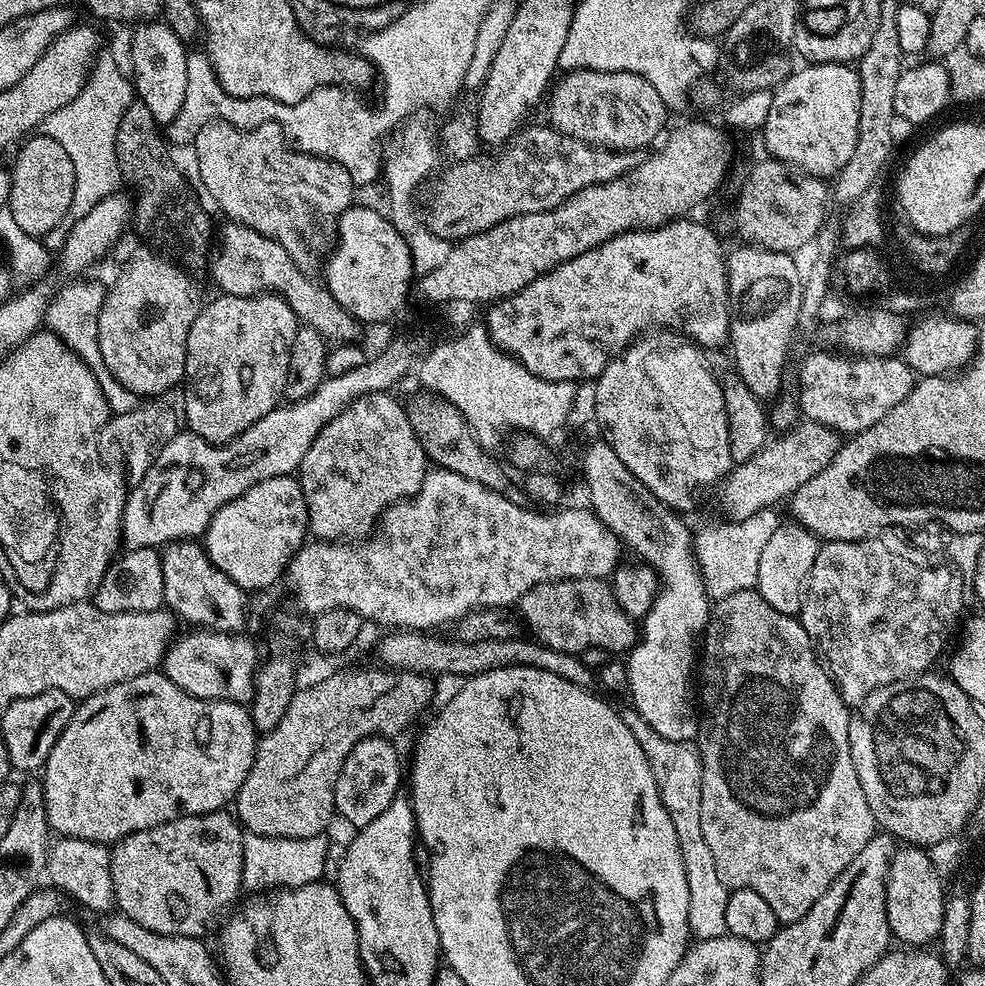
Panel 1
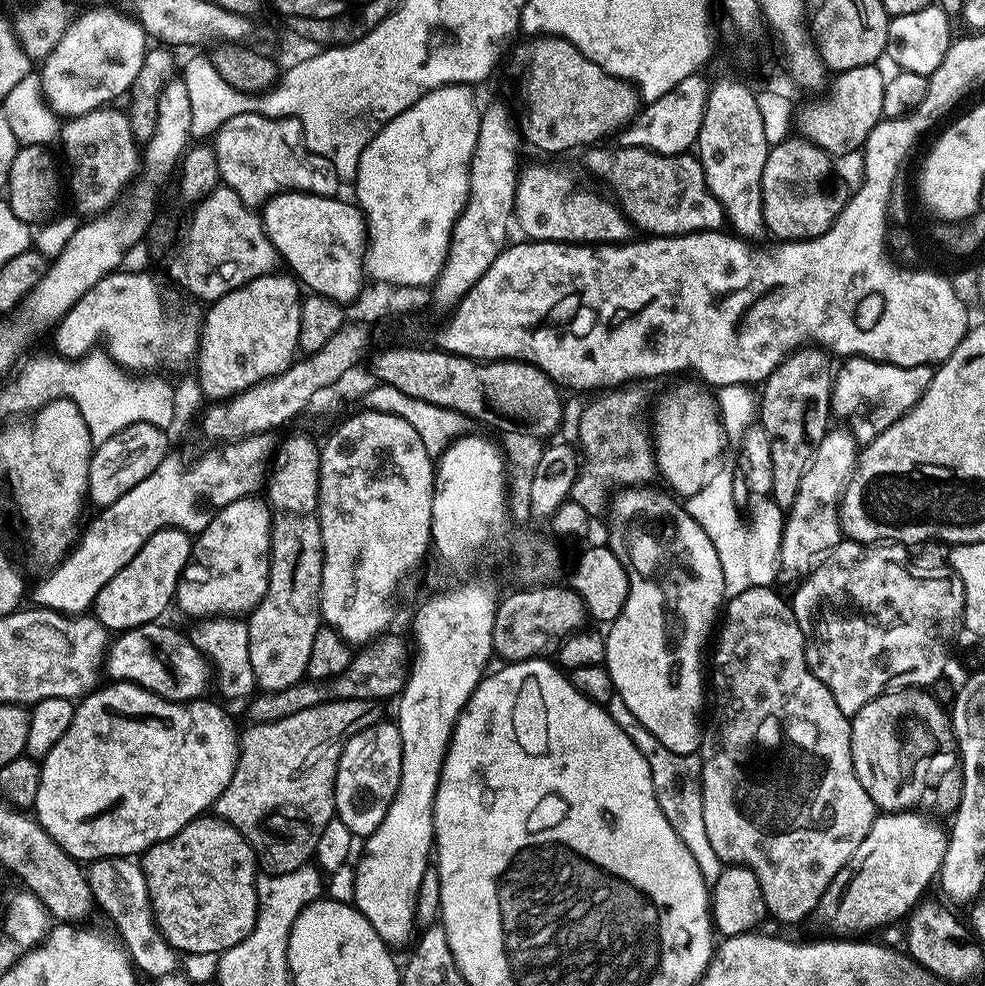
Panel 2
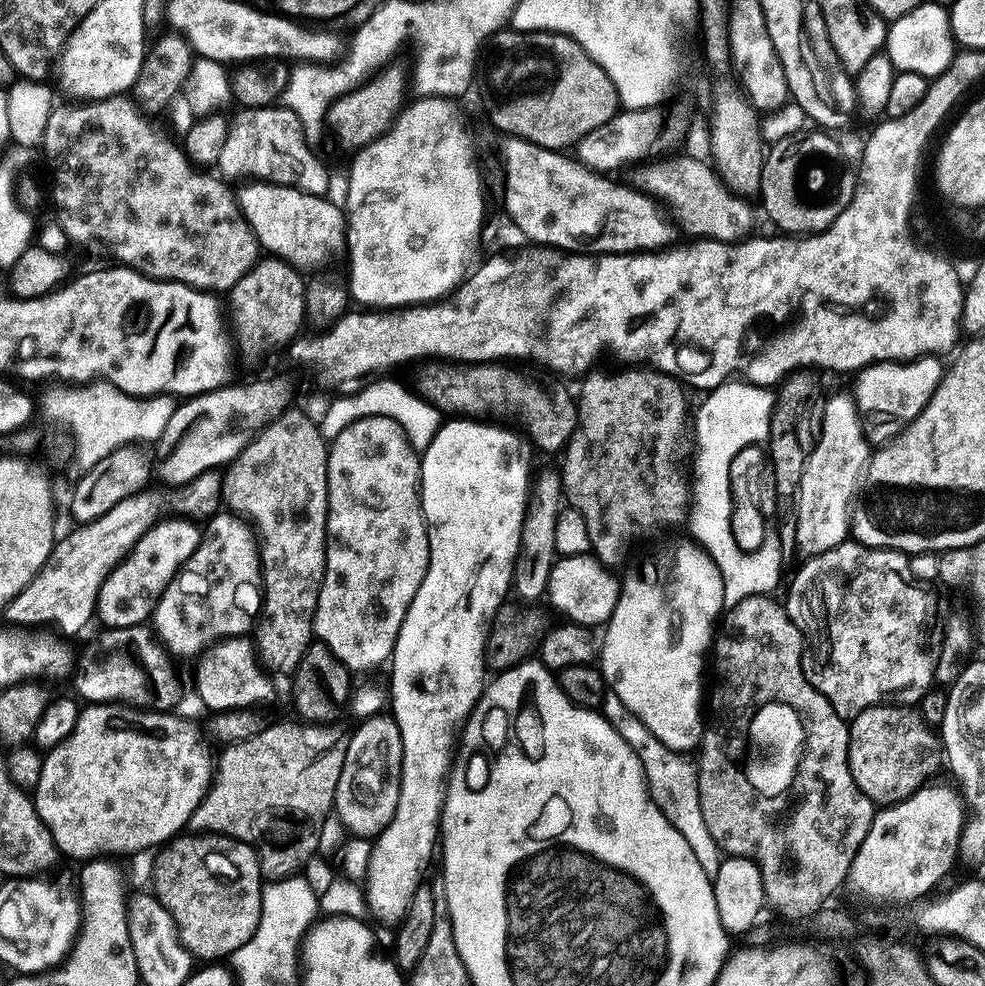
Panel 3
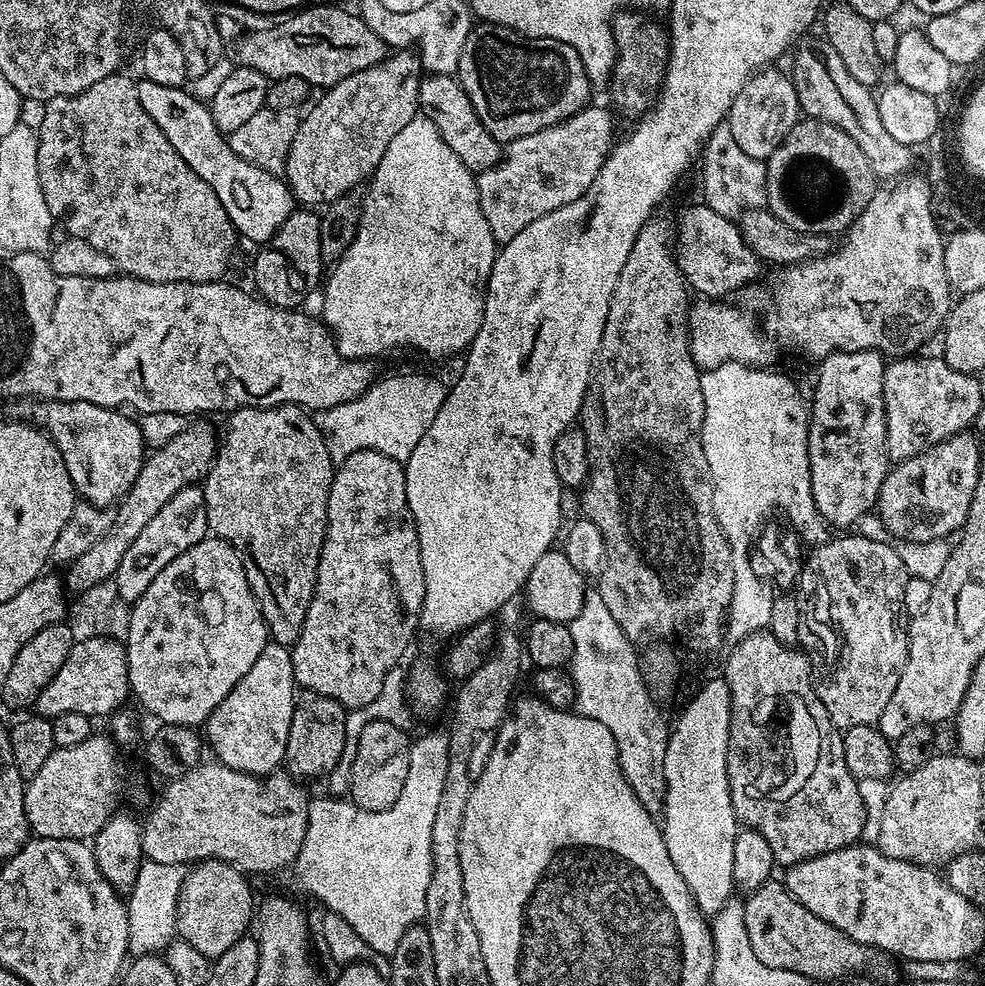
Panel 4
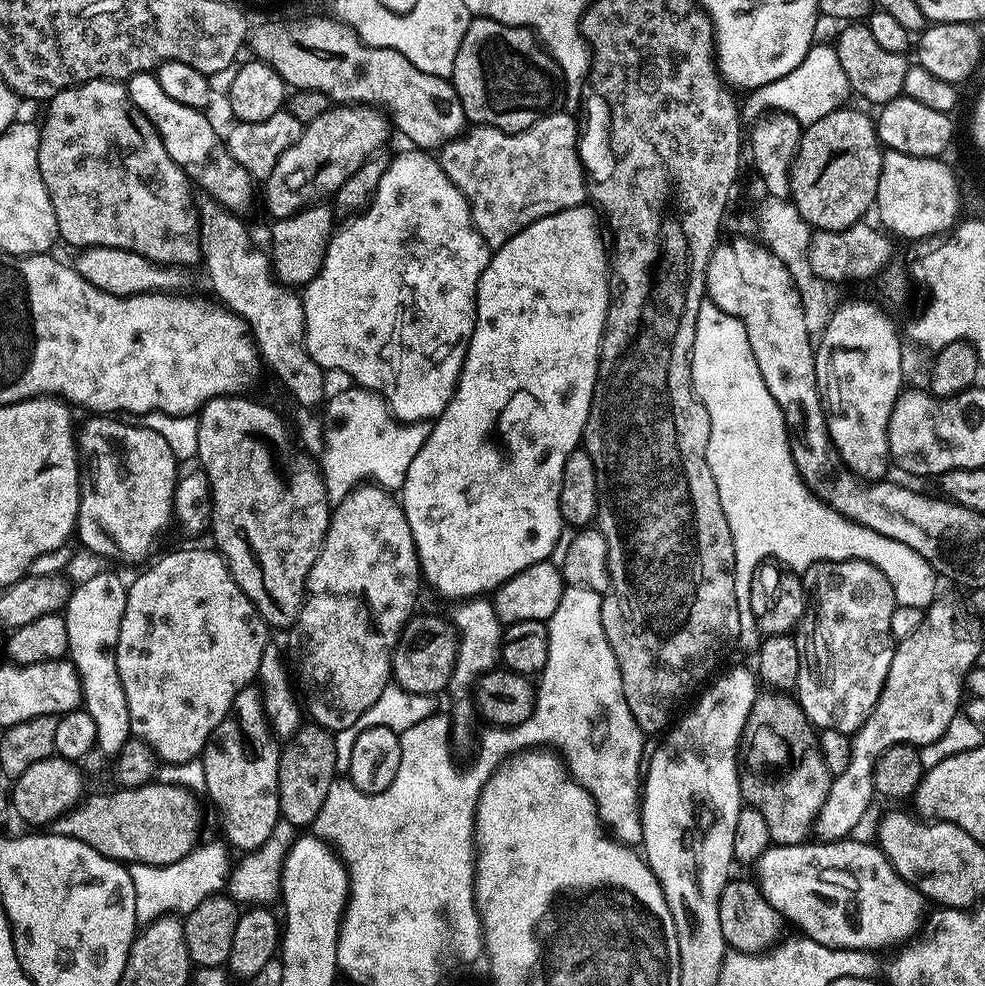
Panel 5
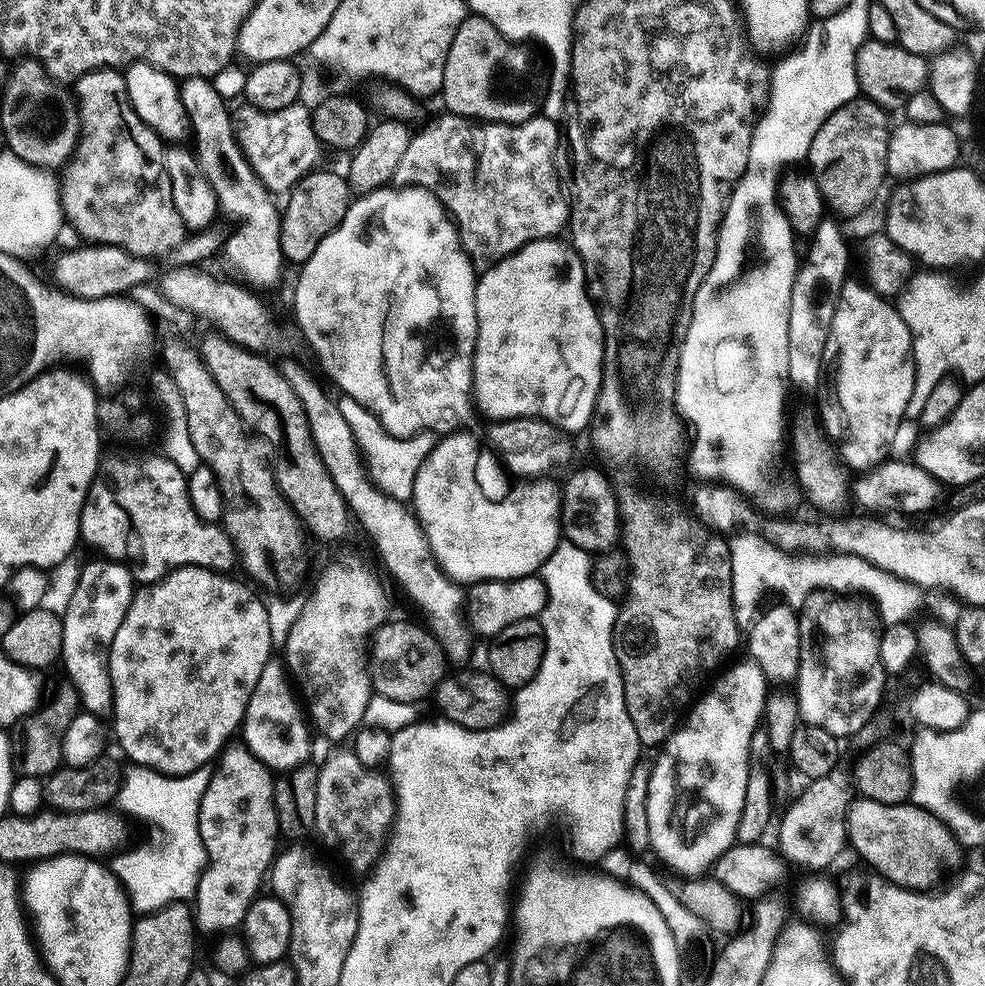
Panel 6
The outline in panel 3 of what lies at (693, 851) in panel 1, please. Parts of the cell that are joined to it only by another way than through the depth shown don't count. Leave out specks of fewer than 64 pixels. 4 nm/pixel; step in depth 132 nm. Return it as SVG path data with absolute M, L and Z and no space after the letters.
M605 695L602 705L602 715L611 722L614 730L622 734L629 746L638 754L642 762L644 779L648 785L648 793L652 796L652 801L662 810L662 814L678 831L686 842L690 842L690 850L694 850L694 858L698 858L698 866L706 870L710 877L718 874L718 866L722 859L720 846L714 842L710 830L706 830L706 818L702 818L700 809L700 791L694 787L694 768L687 764L685 757L676 752L673 748L668 748L650 730L644 723L638 719L631 710L619 700L617 696Z

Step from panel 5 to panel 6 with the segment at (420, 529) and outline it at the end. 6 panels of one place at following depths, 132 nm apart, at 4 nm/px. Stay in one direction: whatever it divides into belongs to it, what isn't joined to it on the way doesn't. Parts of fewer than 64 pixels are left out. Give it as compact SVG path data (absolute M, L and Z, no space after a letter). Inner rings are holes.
M559 239L537 240L524 244L517 252L512 252L504 260L479 273L476 282L476 313L478 314L478 338L472 359L472 398L475 407L484 416L489 416L492 422L507 422L519 420L521 416L531 416L538 420L547 420L565 433L580 432L589 427L592 422L592 411L598 398L598 390L602 382L604 357L602 355L602 333L600 331L599 315L594 314L594 300L586 291L584 278L584 261L579 259L569 245L559 244ZM464 431L449 432L437 439L421 462L412 487L410 507L430 542L437 564L461 586L471 586L482 580L517 580L539 573L562 540L559 521L561 485L546 480L550 478L524 478L513 482L497 453L487 447L480 448L479 442Z

